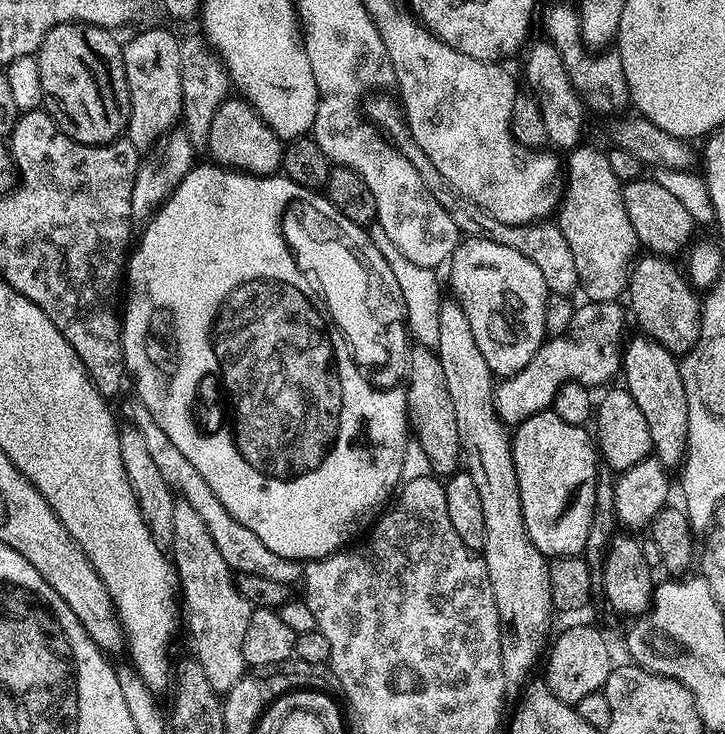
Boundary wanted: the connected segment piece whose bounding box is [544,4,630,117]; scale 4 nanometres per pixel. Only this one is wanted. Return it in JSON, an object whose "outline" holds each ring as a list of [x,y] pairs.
{"outline":[[[556,4],[544,16],[544,28],[548,31],[547,39],[555,44],[562,54],[562,62],[570,74],[570,82],[574,90],[584,102],[589,113],[597,112],[600,116],[619,117],[624,104],[629,103],[626,74],[622,70],[620,53],[615,50],[604,50],[593,54],[584,47],[580,40],[580,13],[575,7],[568,4]]]}

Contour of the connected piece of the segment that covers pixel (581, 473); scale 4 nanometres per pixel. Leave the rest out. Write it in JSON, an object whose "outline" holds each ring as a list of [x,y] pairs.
{"outline":[[[549,410],[515,425],[510,439],[530,542],[546,558],[580,556],[594,518],[598,479],[598,449],[589,429],[562,422],[554,410]]]}

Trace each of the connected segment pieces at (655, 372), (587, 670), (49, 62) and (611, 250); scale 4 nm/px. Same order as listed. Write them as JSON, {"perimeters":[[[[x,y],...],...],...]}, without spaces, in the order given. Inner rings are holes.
{"perimeters":[[[[643,334],[627,341],[622,352],[622,380],[628,393],[638,402],[642,415],[646,417],[646,426],[650,426],[650,442],[655,459],[664,465],[665,469],[679,469],[684,463],[684,455],[688,452],[688,407],[686,406],[686,386],[682,386],[682,374],[677,357],[667,352],[657,340],[649,340]]],[[[578,624],[553,639],[545,666],[544,683],[559,700],[574,706],[587,694],[599,691],[604,686],[613,670],[614,661],[601,632],[592,626]]],[[[69,22],[54,26],[40,43],[40,51],[35,53],[38,62],[38,75],[42,78],[42,94],[44,95],[43,107],[48,108],[47,115],[56,123],[63,132],[70,138],[74,138],[83,144],[111,144],[127,129],[128,115],[130,114],[130,94],[128,93],[128,83],[126,82],[126,70],[124,69],[124,54],[121,41],[116,41],[111,31],[106,28],[100,28],[97,24],[81,24],[79,22]]],[[[577,146],[567,153],[564,199],[558,209],[558,223],[566,243],[570,245],[570,254],[574,254],[574,266],[580,279],[579,291],[585,292],[588,295],[585,297],[592,302],[616,302],[625,295],[628,287],[628,273],[638,256],[638,241],[634,226],[630,226],[630,214],[626,214],[622,181],[610,166],[608,152],[584,147]]]]}

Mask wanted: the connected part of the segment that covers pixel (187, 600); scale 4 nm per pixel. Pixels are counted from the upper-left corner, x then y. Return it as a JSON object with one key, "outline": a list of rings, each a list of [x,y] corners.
{"outline":[[[183,498],[177,499],[173,506],[171,540],[170,559],[180,580],[182,620],[185,625],[188,623],[188,632],[192,635],[191,655],[202,666],[213,691],[227,694],[234,682],[246,674],[242,638],[250,624],[253,604],[239,592],[237,577],[226,558],[222,558],[222,550],[214,546],[206,522],[202,522],[198,510]]]}

